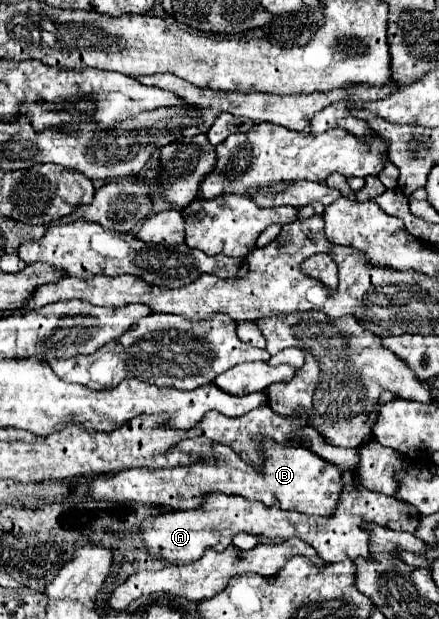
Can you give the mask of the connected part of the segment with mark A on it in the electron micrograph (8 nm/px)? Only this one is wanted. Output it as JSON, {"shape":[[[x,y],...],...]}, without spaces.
{"shape":[[[311,427],[305,429],[305,437],[307,441],[311,441],[309,449],[313,453],[317,453],[325,461],[331,461],[343,469],[345,489],[343,489],[343,499],[339,501],[335,515],[315,517],[315,515],[303,515],[297,511],[283,511],[277,507],[267,507],[259,501],[249,501],[243,497],[209,495],[199,509],[173,511],[173,513],[163,513],[159,517],[147,519],[139,533],[139,537],[147,543],[147,551],[171,561],[173,565],[185,565],[203,557],[205,549],[215,549],[215,551],[227,549],[237,533],[251,533],[251,535],[263,535],[269,539],[283,539],[283,541],[291,537],[299,537],[301,541],[309,543],[317,551],[317,555],[325,559],[327,563],[339,563],[339,561],[355,559],[355,557],[371,557],[369,533],[365,529],[369,523],[395,529],[395,531],[409,531],[409,533],[413,533],[419,527],[421,513],[411,503],[403,503],[383,493],[363,489],[363,485],[359,483],[359,473],[357,473],[359,471],[357,449],[343,449],[343,447],[333,447],[329,443],[323,443],[319,433]]]}

